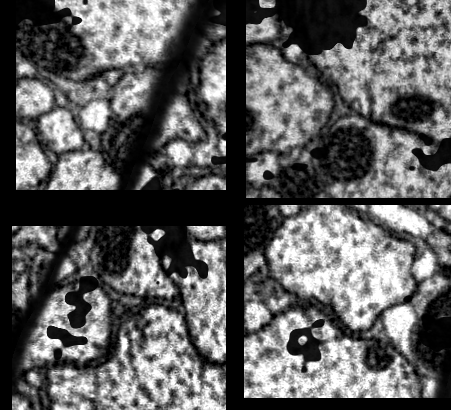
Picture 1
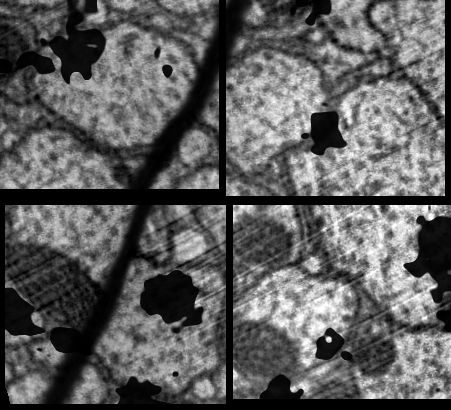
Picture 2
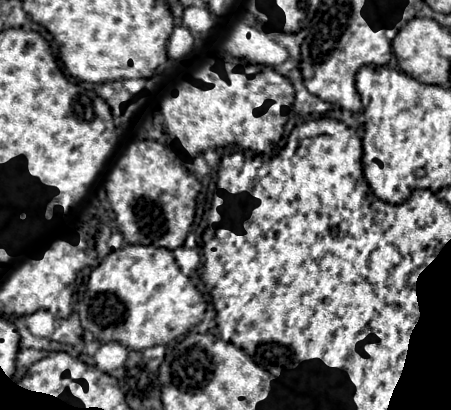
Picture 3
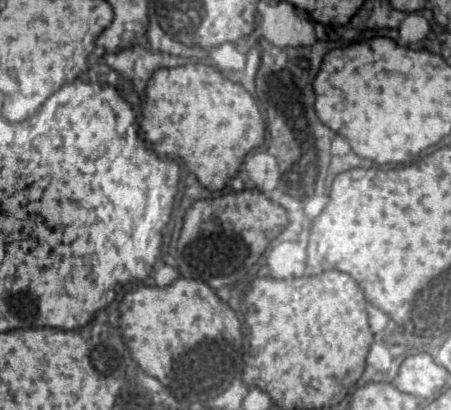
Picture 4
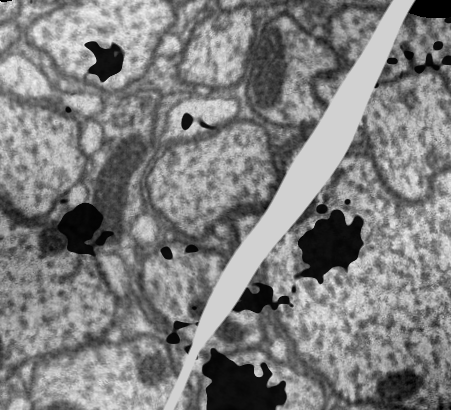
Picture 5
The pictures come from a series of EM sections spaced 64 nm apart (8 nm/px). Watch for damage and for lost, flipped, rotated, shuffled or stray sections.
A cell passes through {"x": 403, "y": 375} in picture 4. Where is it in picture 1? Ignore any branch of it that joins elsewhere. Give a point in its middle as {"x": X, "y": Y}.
{"x": 59, "y": 132}

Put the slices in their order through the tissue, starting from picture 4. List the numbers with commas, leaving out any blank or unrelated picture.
4, 2, 3, 5, 1

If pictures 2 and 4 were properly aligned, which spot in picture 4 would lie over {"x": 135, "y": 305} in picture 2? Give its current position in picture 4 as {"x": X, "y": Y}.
{"x": 331, "y": 325}

